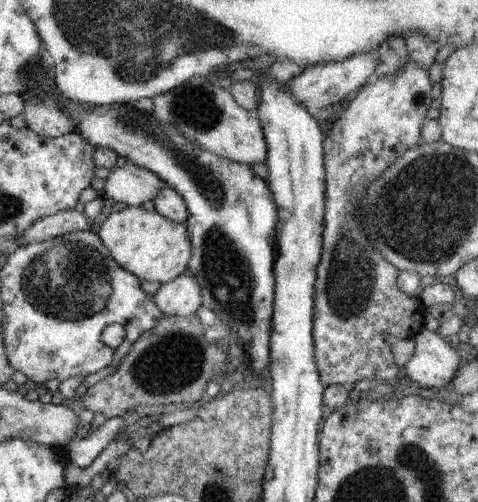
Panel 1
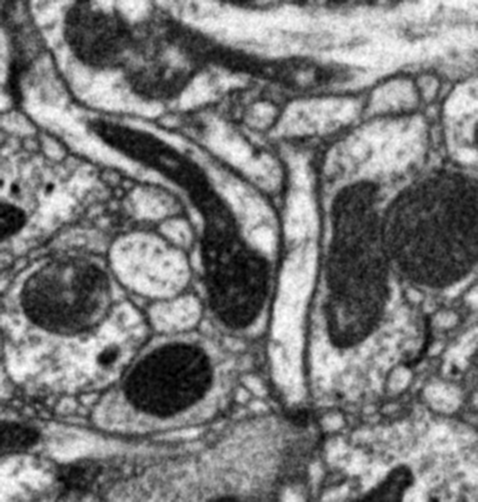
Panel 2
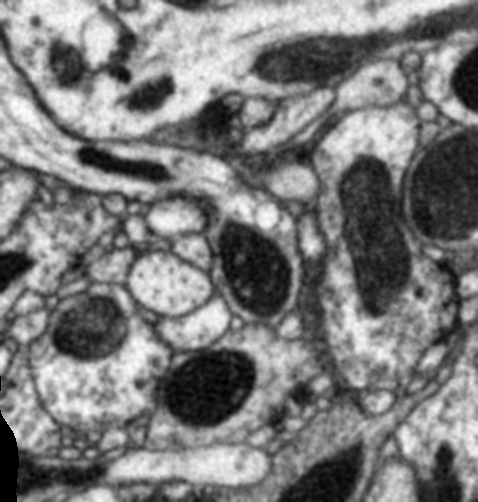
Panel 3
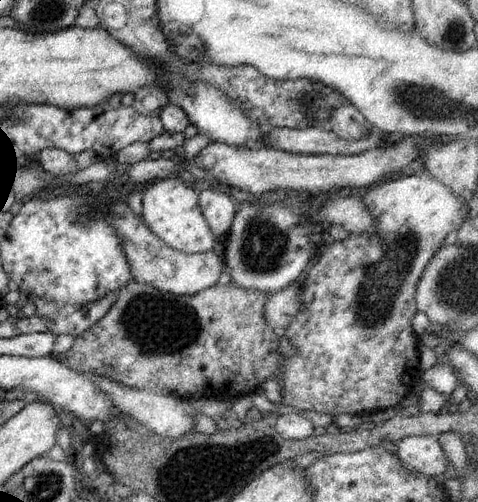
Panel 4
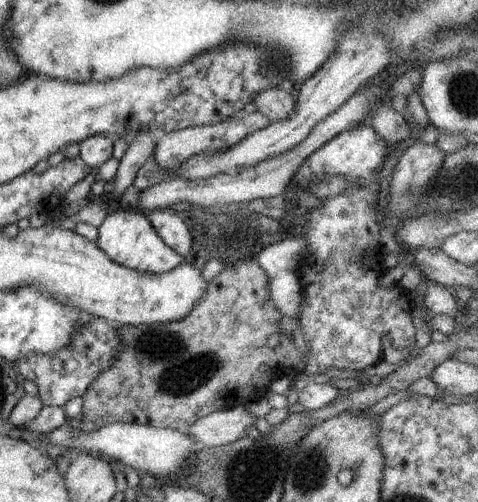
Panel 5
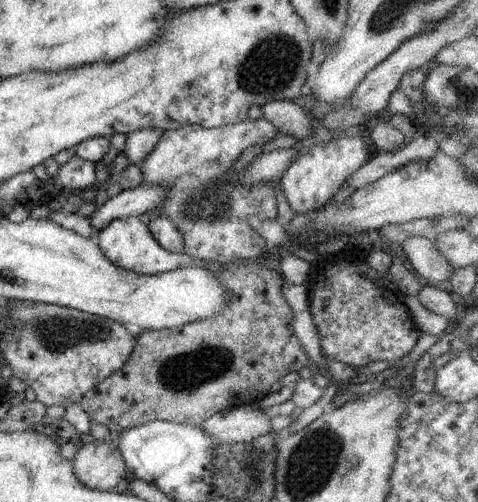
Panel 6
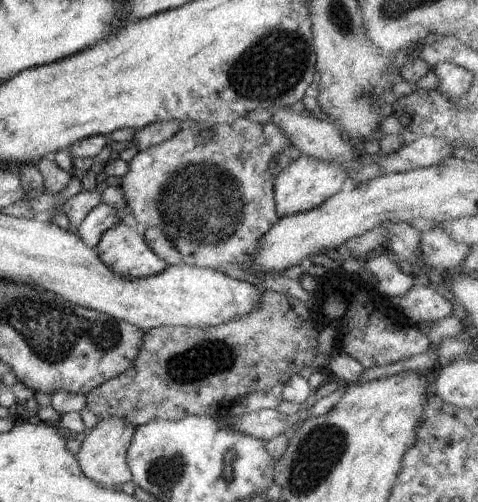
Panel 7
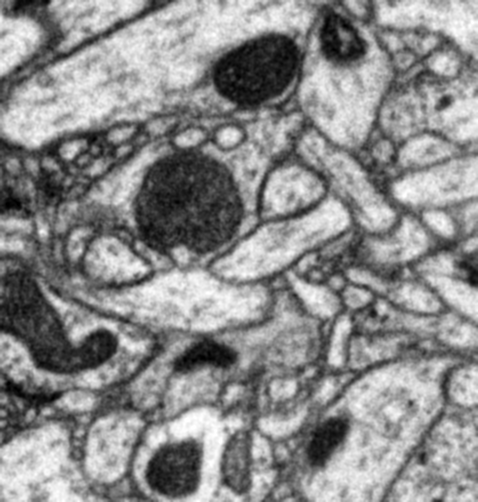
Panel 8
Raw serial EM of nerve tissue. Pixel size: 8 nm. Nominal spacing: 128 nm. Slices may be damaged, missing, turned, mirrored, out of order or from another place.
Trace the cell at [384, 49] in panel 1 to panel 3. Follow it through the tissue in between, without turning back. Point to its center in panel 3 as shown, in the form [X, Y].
[384, 83]

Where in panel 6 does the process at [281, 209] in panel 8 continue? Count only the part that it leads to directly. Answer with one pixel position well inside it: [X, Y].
[313, 180]

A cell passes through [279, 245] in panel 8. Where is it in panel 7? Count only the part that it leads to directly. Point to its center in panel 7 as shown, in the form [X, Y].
[458, 189]

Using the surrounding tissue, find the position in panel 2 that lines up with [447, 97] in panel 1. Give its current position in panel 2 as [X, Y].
[456, 123]

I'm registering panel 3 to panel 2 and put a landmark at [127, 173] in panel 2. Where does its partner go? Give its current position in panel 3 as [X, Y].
[132, 197]

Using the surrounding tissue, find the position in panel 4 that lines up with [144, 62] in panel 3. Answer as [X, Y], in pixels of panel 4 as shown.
[273, 17]

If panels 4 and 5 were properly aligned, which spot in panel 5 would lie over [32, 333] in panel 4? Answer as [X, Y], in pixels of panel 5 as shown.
[45, 405]

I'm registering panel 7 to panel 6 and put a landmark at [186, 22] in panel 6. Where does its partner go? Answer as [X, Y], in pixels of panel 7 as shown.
[186, 22]

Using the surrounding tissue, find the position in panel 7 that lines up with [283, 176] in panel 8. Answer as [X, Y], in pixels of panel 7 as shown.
[292, 177]

